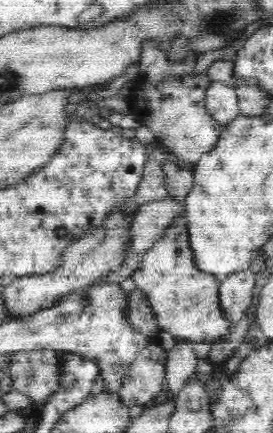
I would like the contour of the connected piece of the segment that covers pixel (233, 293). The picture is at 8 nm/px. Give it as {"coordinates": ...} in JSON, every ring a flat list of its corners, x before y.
{"coordinates":[[250,268,238,269,221,276,221,306,233,319,239,321,249,307,255,289,253,271]]}

